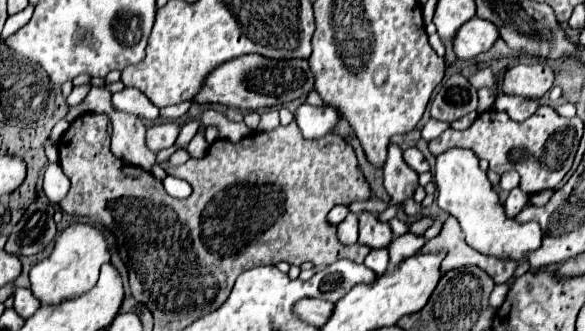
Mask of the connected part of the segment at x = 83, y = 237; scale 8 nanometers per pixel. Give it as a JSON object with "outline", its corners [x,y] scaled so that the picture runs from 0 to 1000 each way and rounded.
{"outline":[[[121,677],[97,713],[87,773],[53,810],[51,873],[70,918],[97,924],[118,900],[152,882],[166,858],[169,810],[179,792],[186,792],[186,755],[176,707],[152,677]]]}

